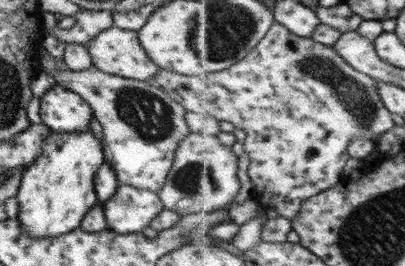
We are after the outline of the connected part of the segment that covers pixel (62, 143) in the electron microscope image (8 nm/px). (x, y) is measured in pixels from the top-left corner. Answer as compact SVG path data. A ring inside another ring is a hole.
M91 130L49 134L40 157L25 168L16 195L19 205L17 219L32 239L56 237L74 231L81 225L86 213L100 204L94 187L94 176L104 162L103 144Z

